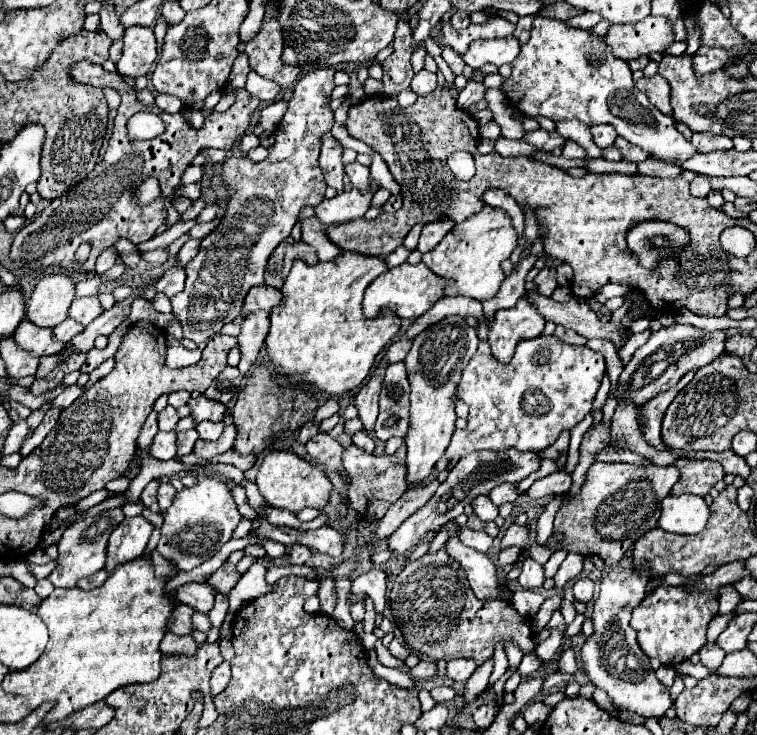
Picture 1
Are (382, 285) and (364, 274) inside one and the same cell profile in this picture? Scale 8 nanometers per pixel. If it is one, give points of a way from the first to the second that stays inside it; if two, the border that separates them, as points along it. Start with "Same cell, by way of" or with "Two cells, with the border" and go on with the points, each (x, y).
Two cells, with the border (390, 269), (388, 272), (377, 276), (369, 284), (364, 293), (362, 311), (367, 318), (374, 318), (380, 315), (382, 311), (389, 309), (402, 319)

